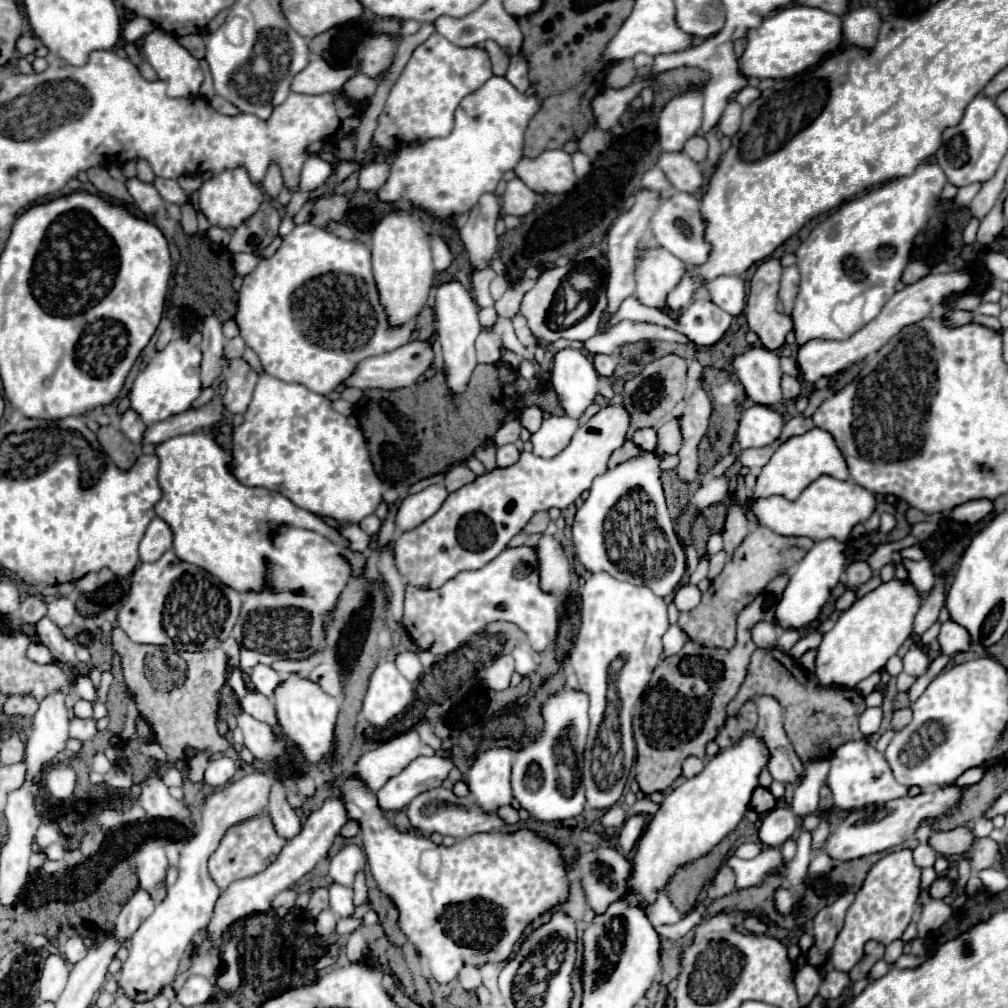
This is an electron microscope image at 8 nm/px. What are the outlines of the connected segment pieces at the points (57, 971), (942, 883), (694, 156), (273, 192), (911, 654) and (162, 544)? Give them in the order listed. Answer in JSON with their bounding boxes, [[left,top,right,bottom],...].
[[40,955,70,999],[930,877,954,895],[684,135,708,163],[262,163,284,197],[904,647,930,677],[140,517,172,563]]

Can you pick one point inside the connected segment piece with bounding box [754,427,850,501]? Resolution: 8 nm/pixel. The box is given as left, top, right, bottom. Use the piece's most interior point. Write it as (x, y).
(797, 462)

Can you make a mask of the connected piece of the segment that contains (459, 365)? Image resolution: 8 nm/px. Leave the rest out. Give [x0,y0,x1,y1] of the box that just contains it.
[434,281,482,395]

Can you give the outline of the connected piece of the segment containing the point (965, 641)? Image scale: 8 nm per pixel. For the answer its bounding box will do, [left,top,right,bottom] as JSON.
[938,621,974,655]

